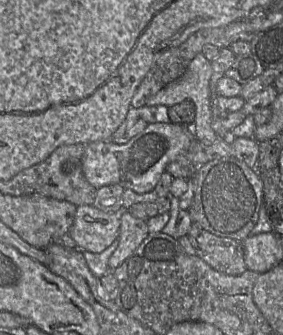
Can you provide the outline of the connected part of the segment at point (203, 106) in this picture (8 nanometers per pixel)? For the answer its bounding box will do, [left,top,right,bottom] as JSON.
[146,53,218,145]

